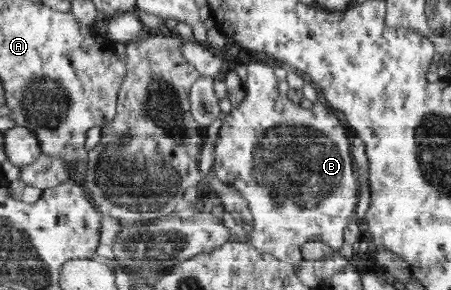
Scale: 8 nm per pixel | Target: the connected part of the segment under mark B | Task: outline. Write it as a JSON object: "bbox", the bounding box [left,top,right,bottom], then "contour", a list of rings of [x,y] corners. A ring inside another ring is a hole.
{"bbox":[212,62,361,266],"contour":[[[252,62],[246,69],[247,79],[242,82],[245,97],[237,108],[231,108],[220,127],[213,147],[212,169],[220,181],[234,187],[247,201],[254,224],[253,230],[247,234],[248,242],[260,252],[295,266],[301,265],[306,243],[325,242],[335,251],[345,243],[345,229],[355,214],[361,191],[349,130],[341,125],[337,115],[331,113],[331,107],[323,100],[305,109],[299,103],[279,95],[279,79],[269,65]]]}

